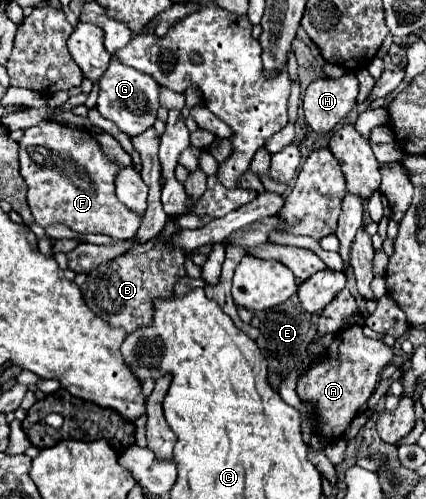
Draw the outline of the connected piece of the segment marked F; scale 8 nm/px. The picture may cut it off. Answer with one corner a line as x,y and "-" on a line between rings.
40,121
26,129
20,145
20,175
28,185
28,205
40,227
62,223
76,233
104,233
132,239
142,217
116,199
116,175
124,169
112,161
86,129
72,129
56,121

